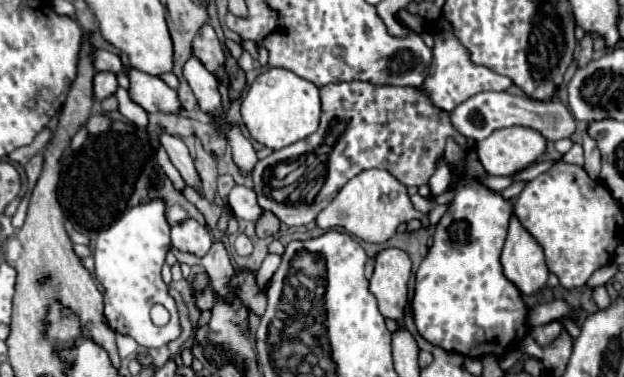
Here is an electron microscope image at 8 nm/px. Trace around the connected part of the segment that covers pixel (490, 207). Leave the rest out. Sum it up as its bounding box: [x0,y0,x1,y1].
[414,147,528,357]

